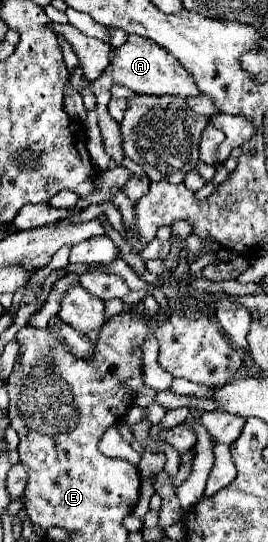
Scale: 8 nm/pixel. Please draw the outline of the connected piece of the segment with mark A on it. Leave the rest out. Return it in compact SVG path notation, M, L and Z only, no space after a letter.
M130 34L128 40L118 46L114 50L114 56L108 64L108 68L100 74L100 78L96 82L90 83L90 89L96 94L96 112L100 118L100 130L102 130L102 138L106 140L106 148L108 154L114 162L122 162L124 160L124 150L122 150L122 132L120 126L114 126L112 118L108 116L108 102L110 102L110 88L118 84L118 86L126 86L138 94L174 94L174 96L198 96L200 90L192 78L192 74L188 74L188 70L184 70L184 66L180 66L180 62L176 62L176 58L172 58L172 54L168 54L168 50L164 50L162 46L156 46L154 42L148 42L148 38L140 38L136 34Z

